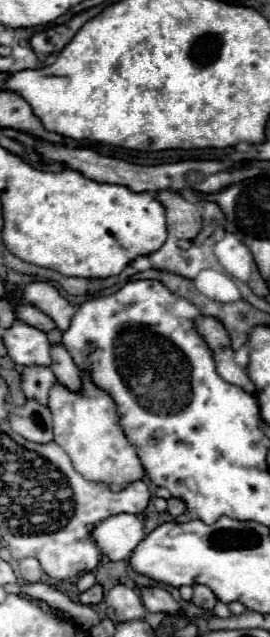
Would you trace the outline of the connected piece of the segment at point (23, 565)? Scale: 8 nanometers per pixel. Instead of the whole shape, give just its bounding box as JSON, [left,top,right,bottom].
[18,558,42,584]

